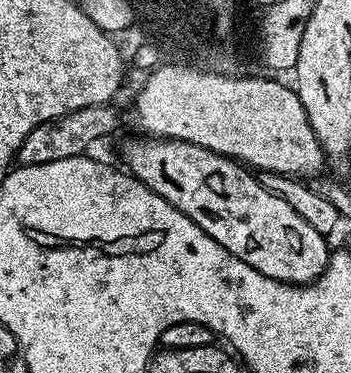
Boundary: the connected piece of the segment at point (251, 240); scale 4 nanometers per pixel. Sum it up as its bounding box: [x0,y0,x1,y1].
[122,137,329,285]

